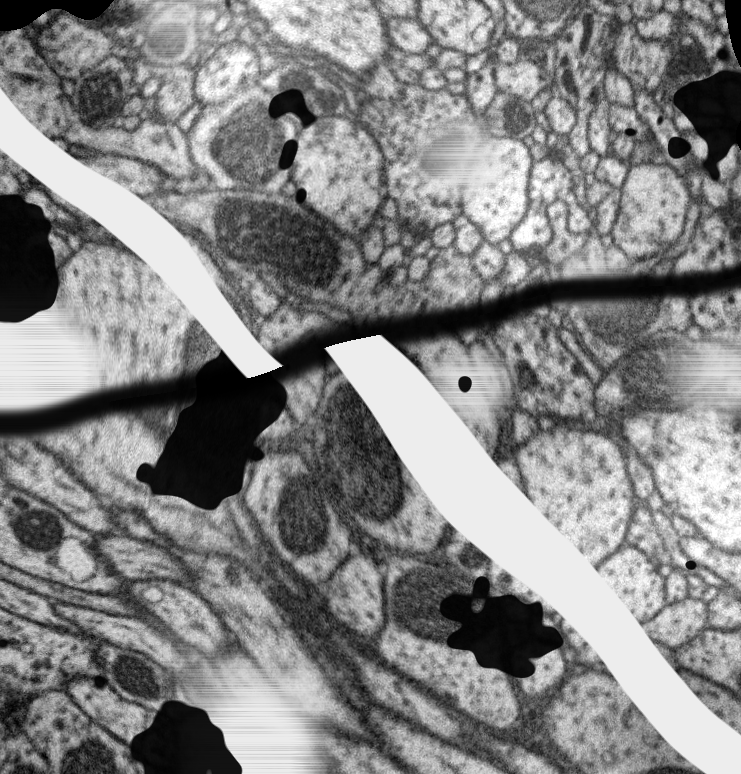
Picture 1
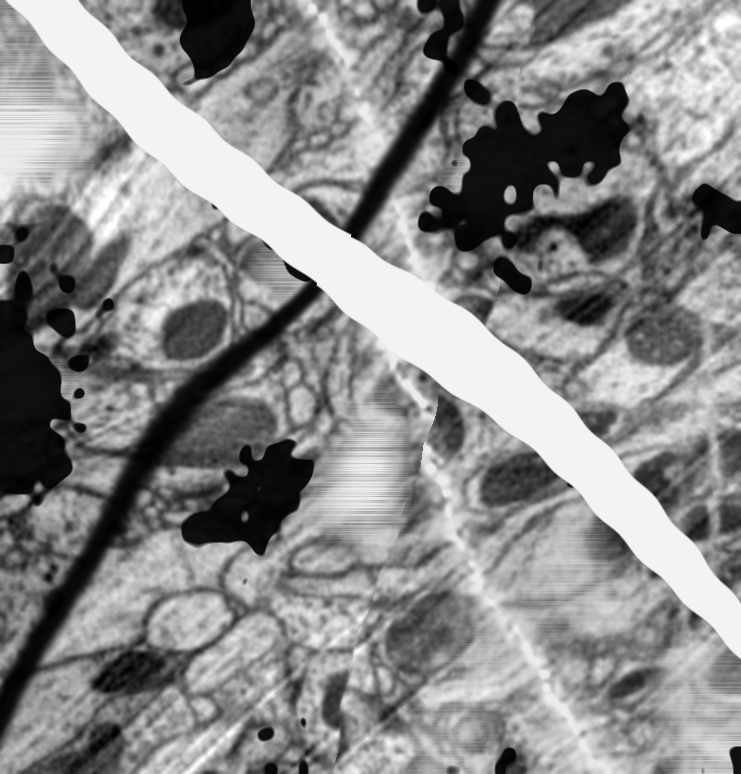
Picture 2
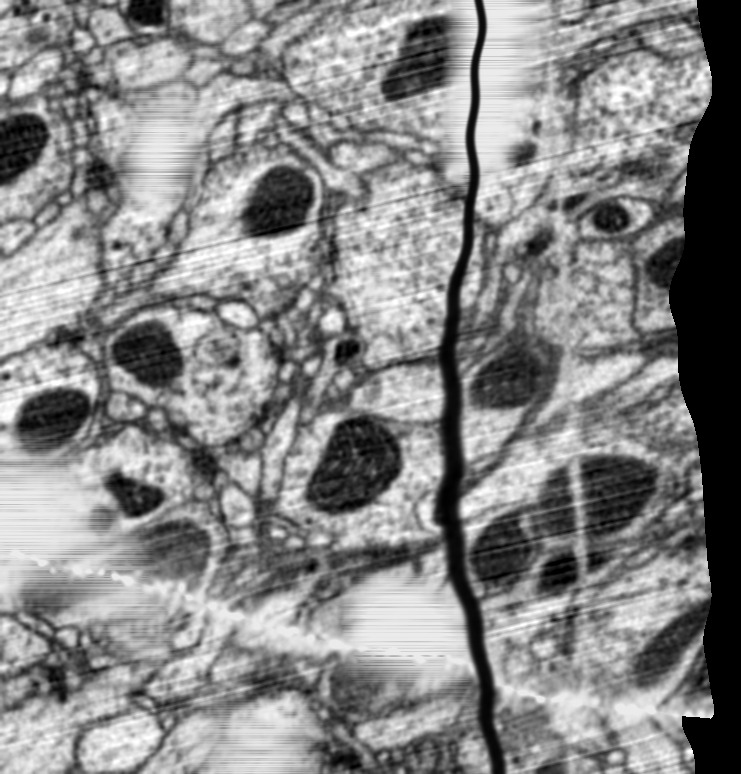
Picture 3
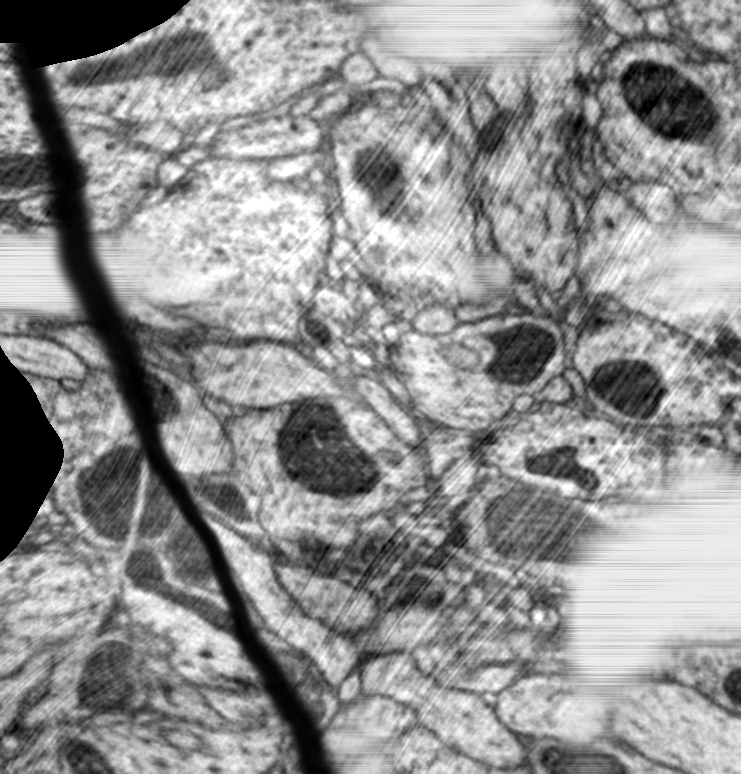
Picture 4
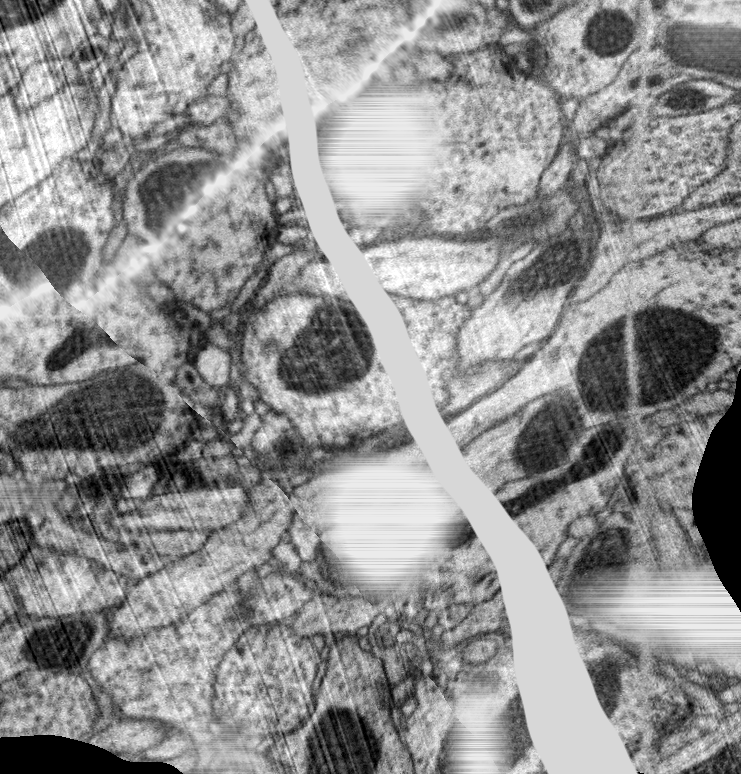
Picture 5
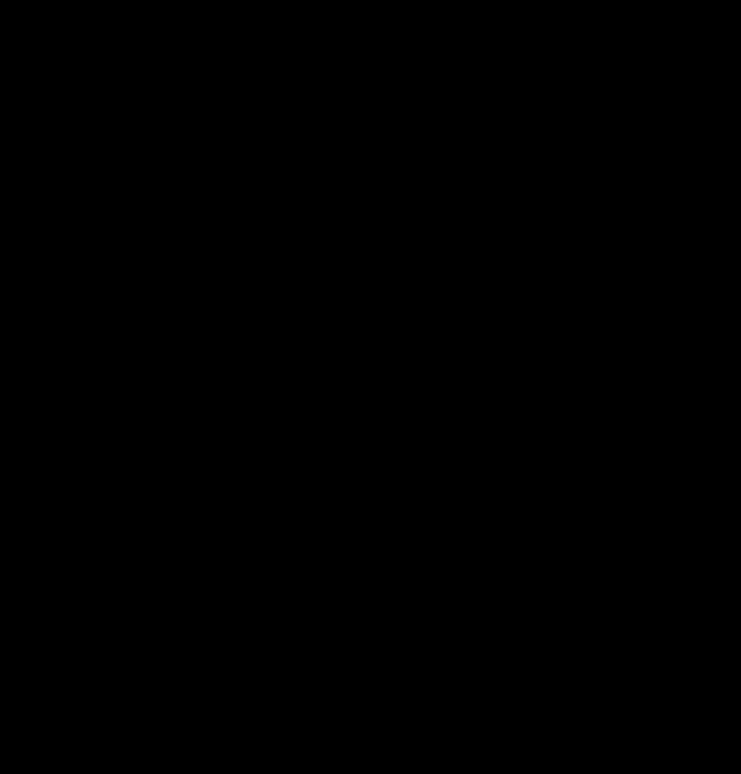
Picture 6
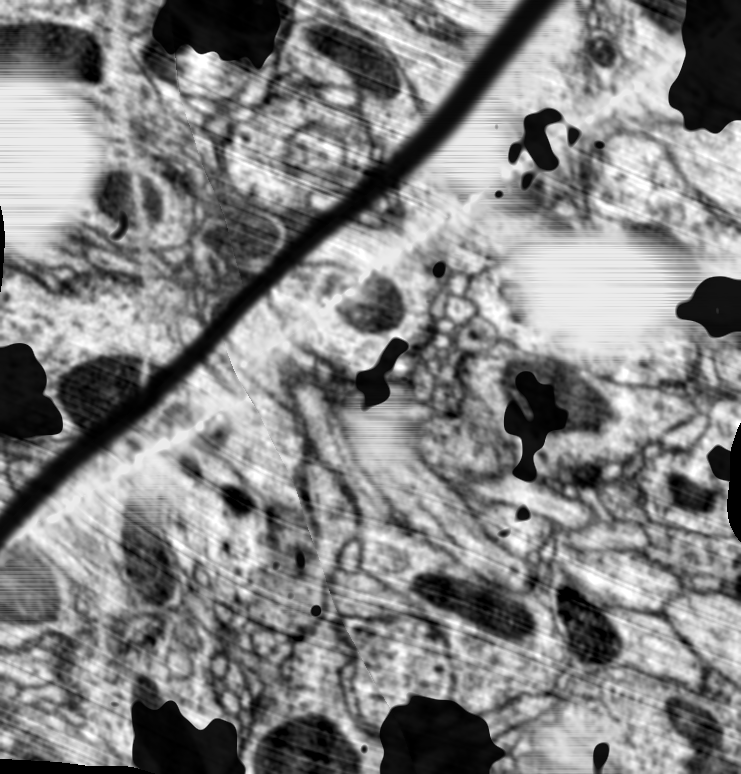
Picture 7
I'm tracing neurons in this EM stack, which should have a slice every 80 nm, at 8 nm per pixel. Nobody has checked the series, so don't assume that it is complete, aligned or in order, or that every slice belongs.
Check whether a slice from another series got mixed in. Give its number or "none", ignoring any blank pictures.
1

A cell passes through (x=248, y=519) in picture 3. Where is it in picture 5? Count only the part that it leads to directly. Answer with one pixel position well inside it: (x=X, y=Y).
(x=212, y=364)

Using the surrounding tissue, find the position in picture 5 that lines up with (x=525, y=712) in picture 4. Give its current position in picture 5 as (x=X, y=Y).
(x=101, y=594)

